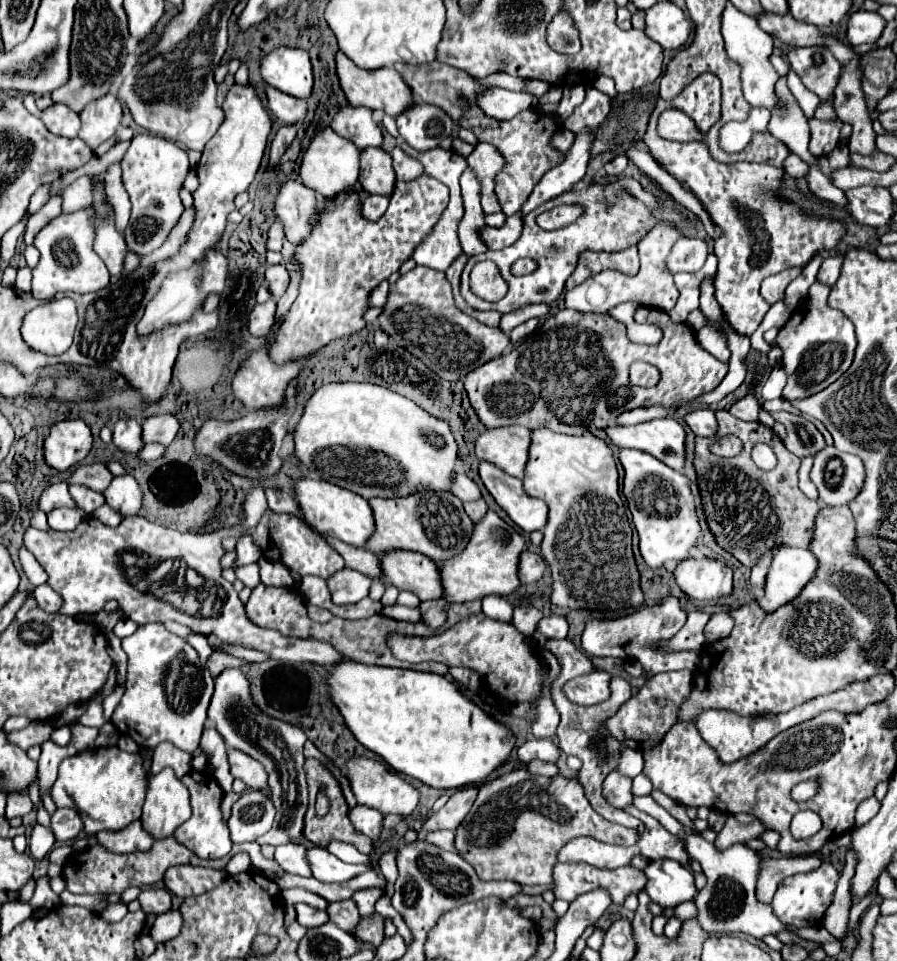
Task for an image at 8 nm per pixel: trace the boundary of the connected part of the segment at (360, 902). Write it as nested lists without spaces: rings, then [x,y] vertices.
[[[367,888],[367,890],[355,892],[353,900],[355,900],[357,908],[359,908],[361,918],[373,916],[373,912],[375,912],[375,902],[377,902],[381,896],[383,896],[383,890],[379,890],[379,888]]]

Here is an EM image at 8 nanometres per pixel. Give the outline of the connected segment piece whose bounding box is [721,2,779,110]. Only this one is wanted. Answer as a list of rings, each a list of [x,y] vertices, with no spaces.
[[[727,2],[721,16],[721,32],[725,38],[725,48],[729,58],[741,66],[741,86],[743,86],[745,100],[751,106],[765,106],[771,110],[777,104],[773,88],[775,88],[775,82],[779,80],[773,64],[769,62],[773,54],[773,38],[759,28],[755,18],[741,14],[731,2]]]

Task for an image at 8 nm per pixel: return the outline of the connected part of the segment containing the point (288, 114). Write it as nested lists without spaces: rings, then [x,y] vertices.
[[[265,86],[265,94],[269,100],[269,110],[279,124],[297,124],[305,118],[305,110],[307,110],[305,100],[283,94],[273,86]]]

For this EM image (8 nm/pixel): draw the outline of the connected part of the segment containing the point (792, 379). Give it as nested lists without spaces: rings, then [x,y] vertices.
[[[815,282],[809,288],[807,300],[791,314],[787,324],[779,330],[775,342],[770,344],[783,350],[781,364],[787,372],[787,386],[783,388],[781,398],[785,398],[789,402],[809,398],[809,396],[825,390],[853,362],[855,348],[857,348],[853,324],[849,322],[849,318],[845,318],[845,314],[827,306],[827,296],[829,296],[829,286]]]

